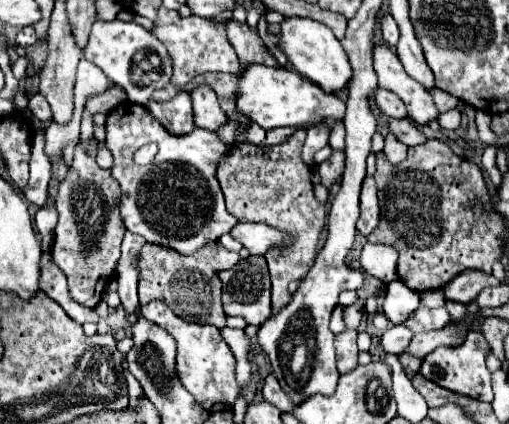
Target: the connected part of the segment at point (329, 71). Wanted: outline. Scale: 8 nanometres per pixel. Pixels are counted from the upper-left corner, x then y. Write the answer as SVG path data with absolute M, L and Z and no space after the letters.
M287 16L281 24L281 32L277 36L277 48L287 56L289 64L303 74L305 78L317 82L323 90L339 92L347 86L347 80L351 78L351 66L347 60L347 54L341 46L341 42L335 38L335 34L321 22L301 18L301 16Z

